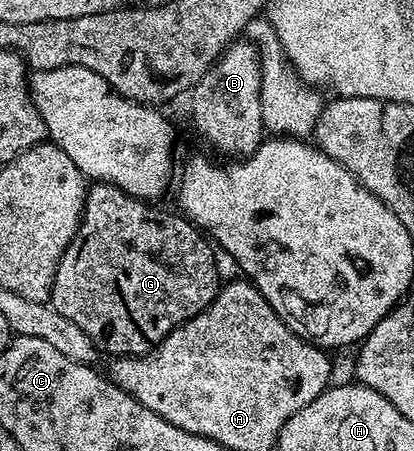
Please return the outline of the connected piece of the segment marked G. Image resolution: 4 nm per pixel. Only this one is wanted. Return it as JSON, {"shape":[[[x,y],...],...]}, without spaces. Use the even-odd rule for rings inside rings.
{"shape":[[[105,184],[91,185],[86,192],[86,209],[82,212],[82,222],[78,226],[74,241],[70,243],[56,268],[56,276],[50,289],[48,302],[49,305],[53,306],[55,312],[64,316],[64,320],[70,320],[72,324],[76,324],[76,328],[80,328],[80,332],[84,332],[84,336],[88,336],[91,342],[105,353],[107,350],[110,356],[145,356],[151,353],[176,327],[183,326],[185,322],[195,318],[200,311],[208,309],[213,304],[220,289],[218,266],[214,263],[215,247],[213,245],[210,247],[205,242],[207,239],[204,237],[203,231],[199,230],[189,218],[181,213],[161,214],[158,210],[150,210],[150,206],[149,201],[132,198],[123,190],[111,188]]]}

